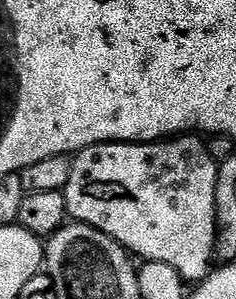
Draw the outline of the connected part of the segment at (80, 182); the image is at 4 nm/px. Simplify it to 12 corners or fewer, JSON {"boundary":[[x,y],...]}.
{"boundary":[[206,140],[82,149],[67,216],[184,282],[212,272]]}

